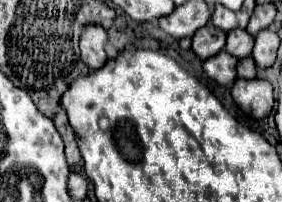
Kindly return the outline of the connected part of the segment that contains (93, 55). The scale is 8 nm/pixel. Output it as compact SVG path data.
M89 25L81 33L81 59L85 59L91 71L97 71L107 63L105 43L107 43L107 31L99 25Z

